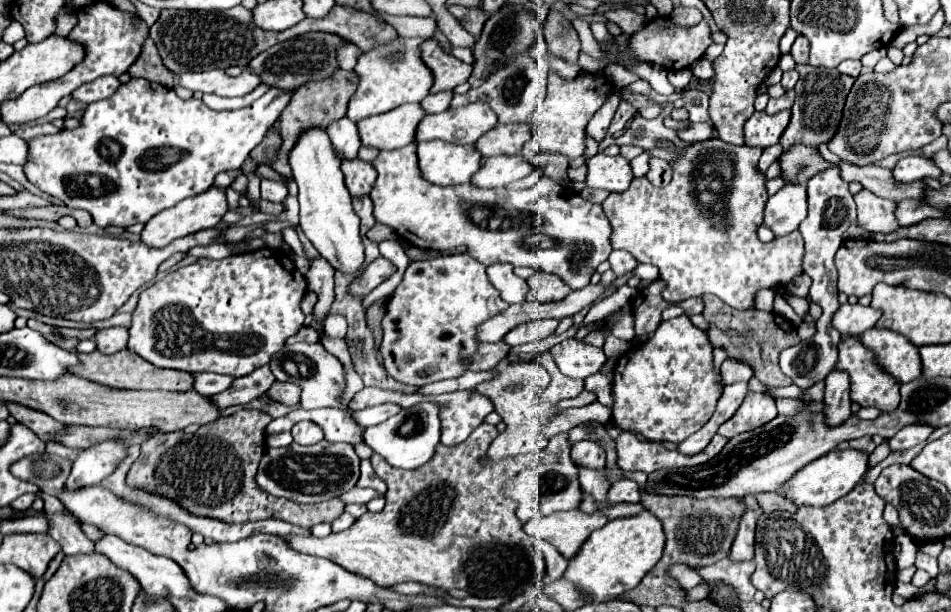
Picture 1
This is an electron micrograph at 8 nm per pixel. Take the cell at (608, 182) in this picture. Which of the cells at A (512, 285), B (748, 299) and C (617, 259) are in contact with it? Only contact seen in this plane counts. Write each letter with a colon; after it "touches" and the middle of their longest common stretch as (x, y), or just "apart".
A: apart
B: touches (623, 191)
C: apart

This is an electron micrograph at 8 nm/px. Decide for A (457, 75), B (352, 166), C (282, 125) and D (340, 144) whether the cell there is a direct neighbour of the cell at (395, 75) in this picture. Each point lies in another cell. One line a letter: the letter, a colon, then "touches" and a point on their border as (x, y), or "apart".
A: touches (425, 66)
B: apart
C: touches (354, 91)
D: touches (350, 119)

